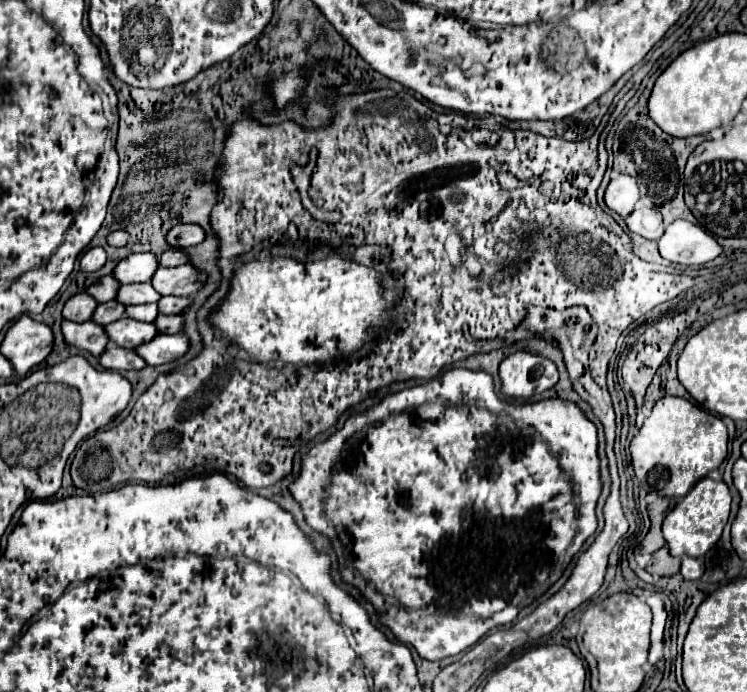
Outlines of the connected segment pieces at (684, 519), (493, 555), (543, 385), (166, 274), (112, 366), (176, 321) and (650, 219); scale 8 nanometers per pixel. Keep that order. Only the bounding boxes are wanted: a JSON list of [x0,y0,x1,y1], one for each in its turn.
[[662,478,730,558],[290,368,602,660],[498,352,558,400],[150,264,206,296],[98,344,144,372],[154,314,182,334],[626,208,664,240]]

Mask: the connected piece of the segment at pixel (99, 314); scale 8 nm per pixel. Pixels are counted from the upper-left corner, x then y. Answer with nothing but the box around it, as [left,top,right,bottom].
[92,300,124,326]

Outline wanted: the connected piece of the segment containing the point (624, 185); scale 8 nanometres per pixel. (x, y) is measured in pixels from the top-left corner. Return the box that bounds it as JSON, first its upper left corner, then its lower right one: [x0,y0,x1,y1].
[604,174,640,218]

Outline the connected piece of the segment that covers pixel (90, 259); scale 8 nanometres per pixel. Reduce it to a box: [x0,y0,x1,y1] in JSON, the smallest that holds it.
[80,246,106,272]

